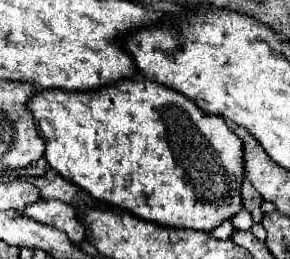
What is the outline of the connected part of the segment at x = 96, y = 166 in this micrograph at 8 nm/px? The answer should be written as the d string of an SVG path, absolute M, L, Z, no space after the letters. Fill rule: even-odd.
M124 78L118 80L114 84L108 84L104 88L98 90L84 90L84 92L70 92L70 90L38 90L34 92L34 96L28 102L28 110L34 116L34 124L38 128L38 134L42 136L46 150L44 150L44 158L48 160L48 164L66 180L70 180L72 184L80 186L84 192L88 192L92 198L106 202L114 208L122 208L132 212L134 216L140 216L142 220L150 220L156 224L164 224L164 226L174 226L174 228L192 228L192 230L212 230L216 228L220 222L230 220L242 206L240 206L240 186L242 178L244 178L244 168L242 168L242 140L226 126L224 118L218 114L206 114L202 112L192 100L188 100L184 94L162 86L158 82L146 80L146 78Z

